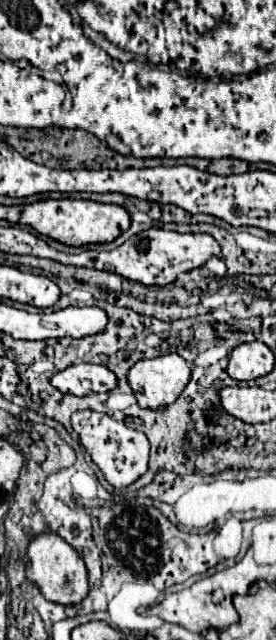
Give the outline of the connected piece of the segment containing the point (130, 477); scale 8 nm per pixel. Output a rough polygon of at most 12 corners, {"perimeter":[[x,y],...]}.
{"perimeter":[[75,413],[71,427],[115,489],[149,463],[145,433],[107,413]]}

